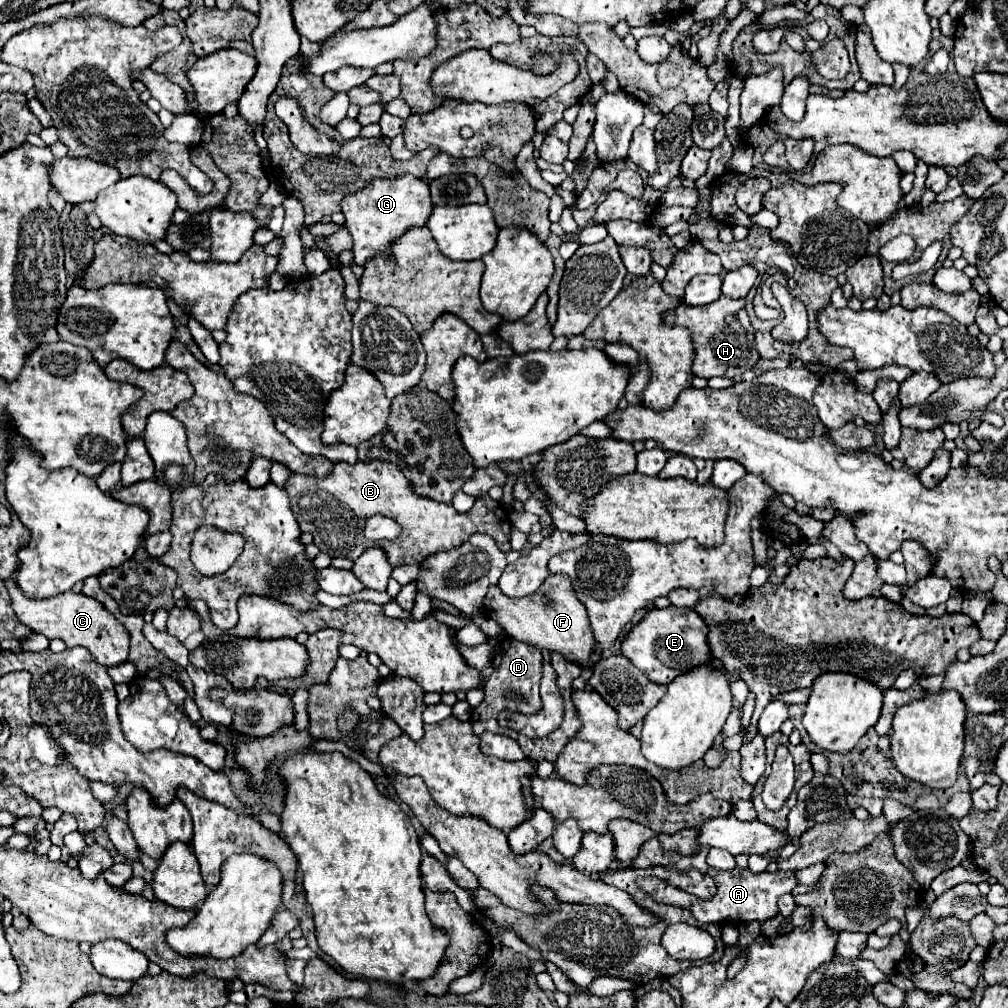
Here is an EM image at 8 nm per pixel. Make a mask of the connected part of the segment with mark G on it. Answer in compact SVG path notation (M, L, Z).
M407 174L395 178L374 178L369 186L361 192L349 194L341 200L341 212L345 216L345 228L353 236L353 254L355 264L363 266L367 258L389 252L391 242L401 236L411 226L425 226L431 216L431 198L429 198L429 184L417 184L413 175Z

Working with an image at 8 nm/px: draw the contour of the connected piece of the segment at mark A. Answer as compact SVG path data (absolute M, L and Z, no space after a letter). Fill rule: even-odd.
M735 866L733 870L713 870L713 878L717 884L717 894L711 900L699 900L697 896L683 892L675 886L669 886L667 882L661 882L657 878L653 880L639 880L639 886L645 888L655 900L665 902L665 904L673 904L673 906L681 906L693 912L693 916L699 922L751 922L751 920L769 920L773 916L777 916L777 900L791 892L797 886L795 874L791 870L787 872L761 872L761 874L753 874L749 868L739 868Z

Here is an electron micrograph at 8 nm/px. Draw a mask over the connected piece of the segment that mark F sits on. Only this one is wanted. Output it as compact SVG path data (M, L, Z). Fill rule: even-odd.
M551 574L541 584L541 588L525 598L509 598L499 586L489 588L485 596L485 614L491 616L511 638L551 652L563 654L567 660L577 662L583 668L591 666L591 656L595 650L595 640L587 620L585 606L577 600L571 580L563 574Z

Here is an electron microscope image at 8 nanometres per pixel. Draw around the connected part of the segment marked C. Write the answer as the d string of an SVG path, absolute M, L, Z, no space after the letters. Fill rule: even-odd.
M13 578L5 580L5 584L11 594L11 602L13 602L13 610L17 618L25 626L29 626L33 632L39 632L47 638L61 638L67 644L67 648L83 646L93 654L93 658L99 664L107 668L117 666L127 660L129 632L101 602L85 594L75 594L71 590L61 596L51 596L49 600L31 600L21 592L21 588L17 588L17 582Z

